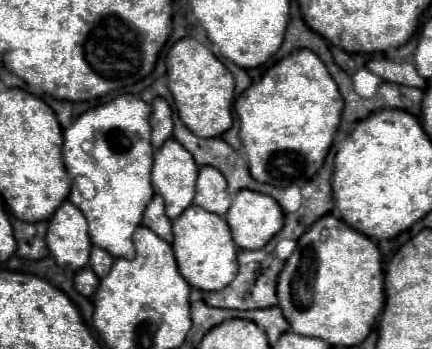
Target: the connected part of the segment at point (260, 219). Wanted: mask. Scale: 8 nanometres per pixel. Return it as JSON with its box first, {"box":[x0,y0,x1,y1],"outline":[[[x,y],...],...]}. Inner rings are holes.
{"box":[226,190,284,248],"outline":[[[240,190],[232,198],[232,206],[226,212],[226,222],[232,230],[232,240],[240,248],[262,248],[284,224],[284,212],[280,204],[260,192]]]}

